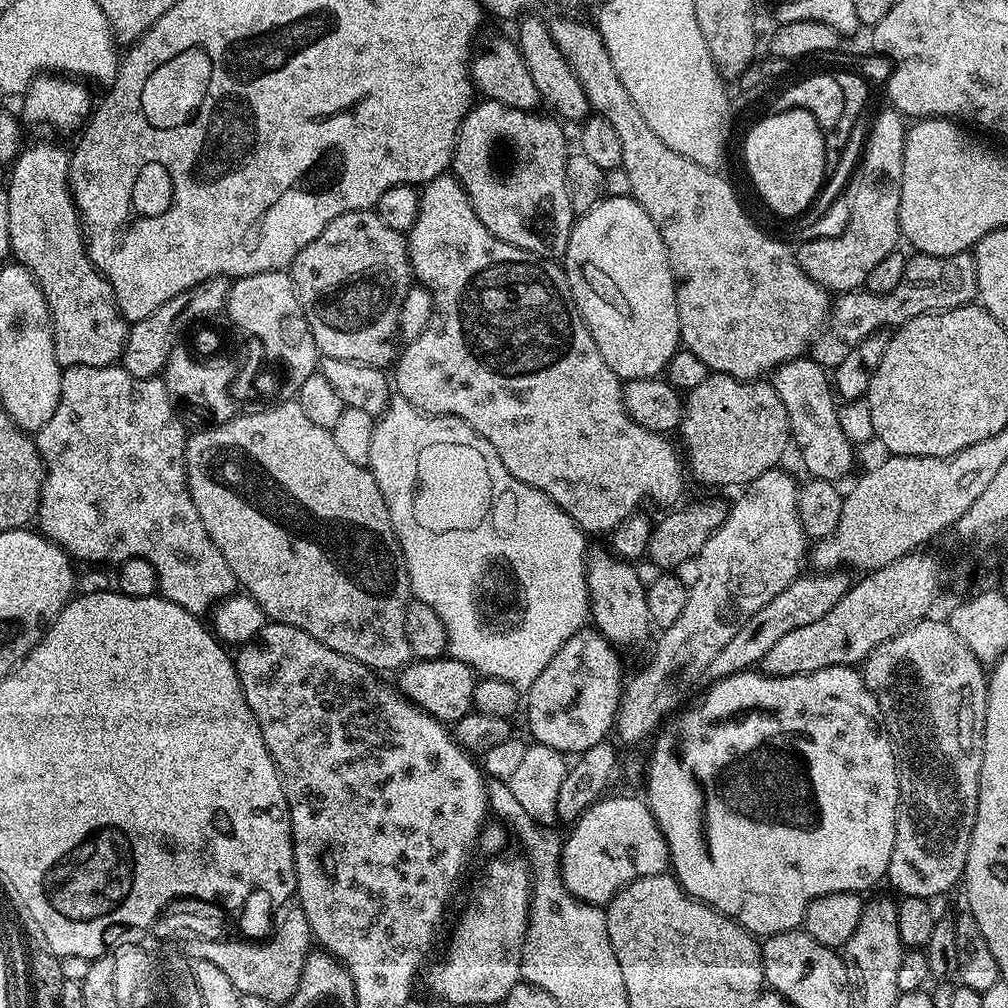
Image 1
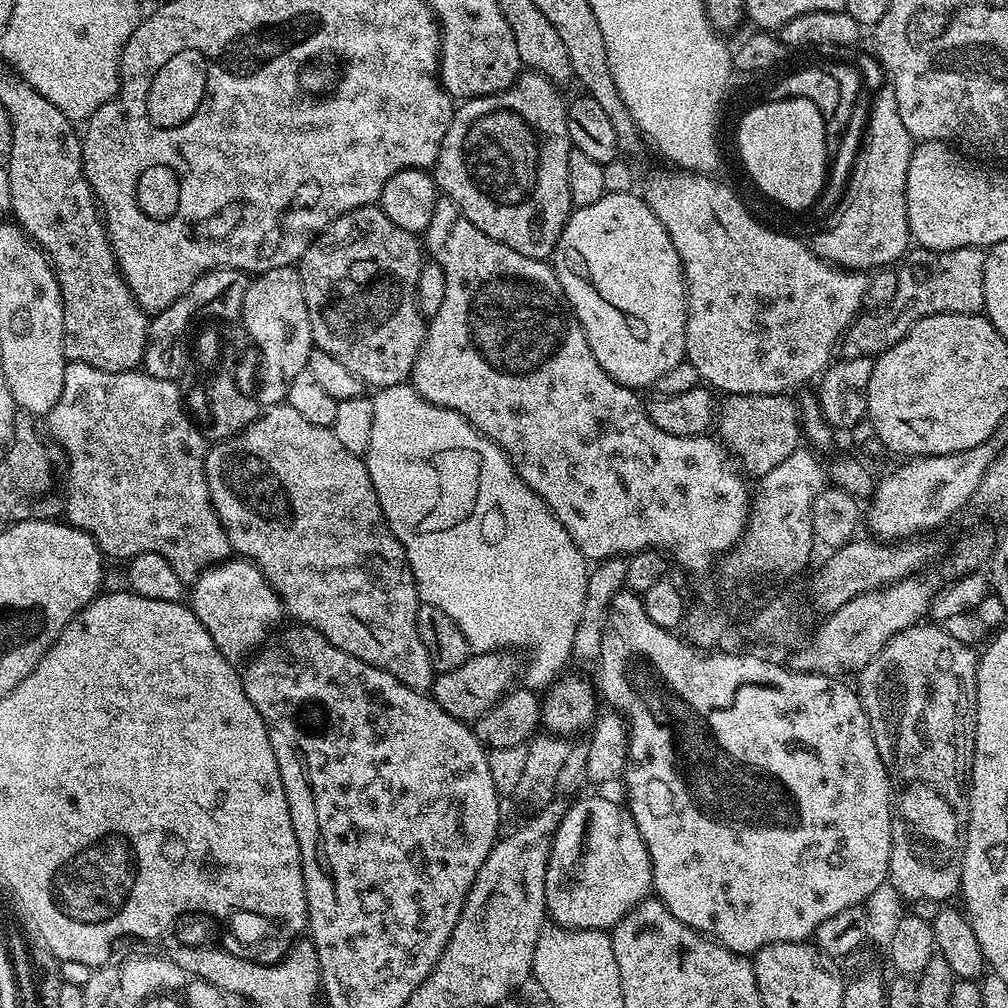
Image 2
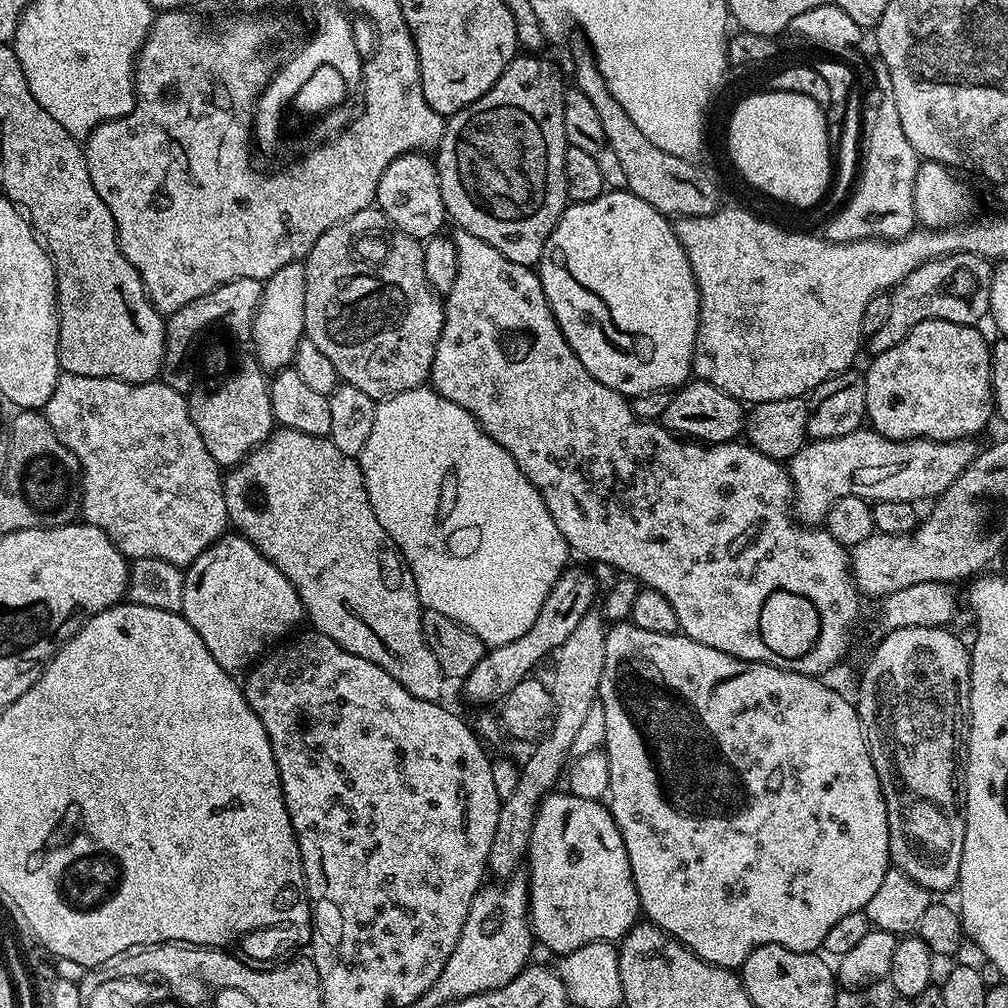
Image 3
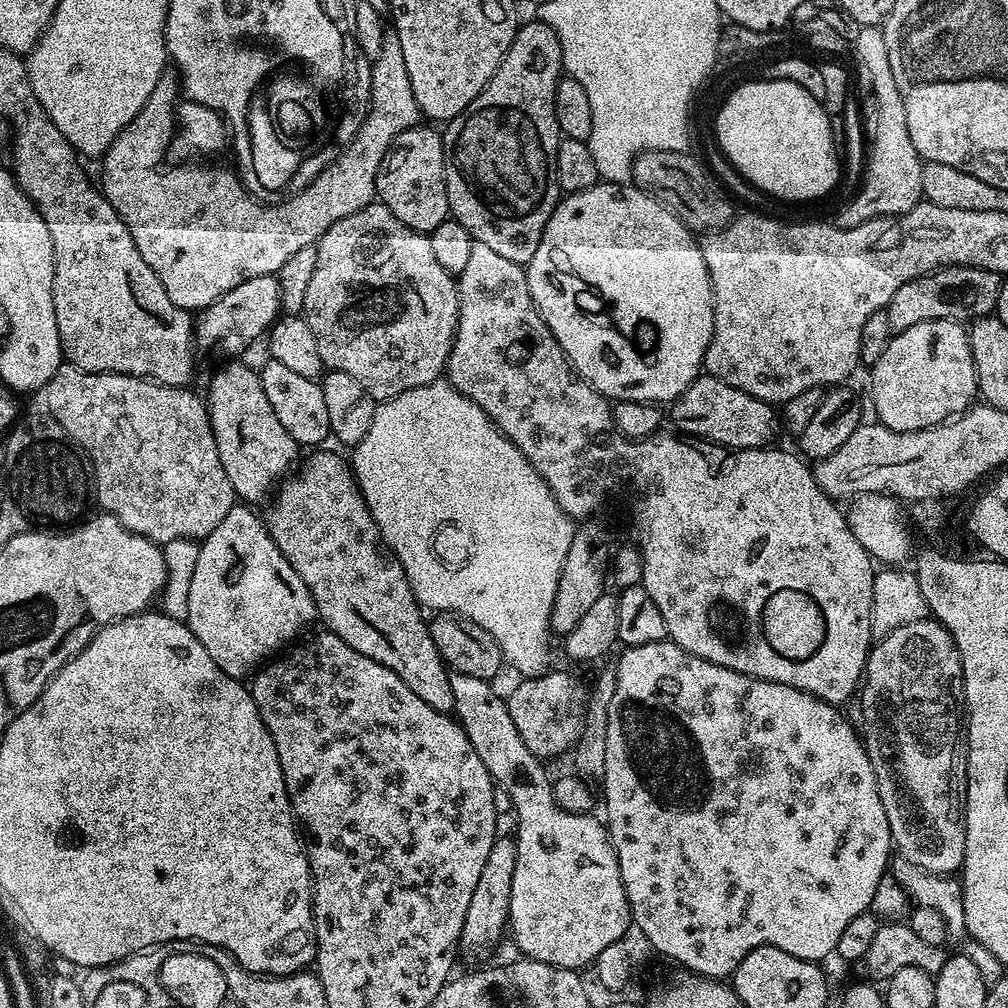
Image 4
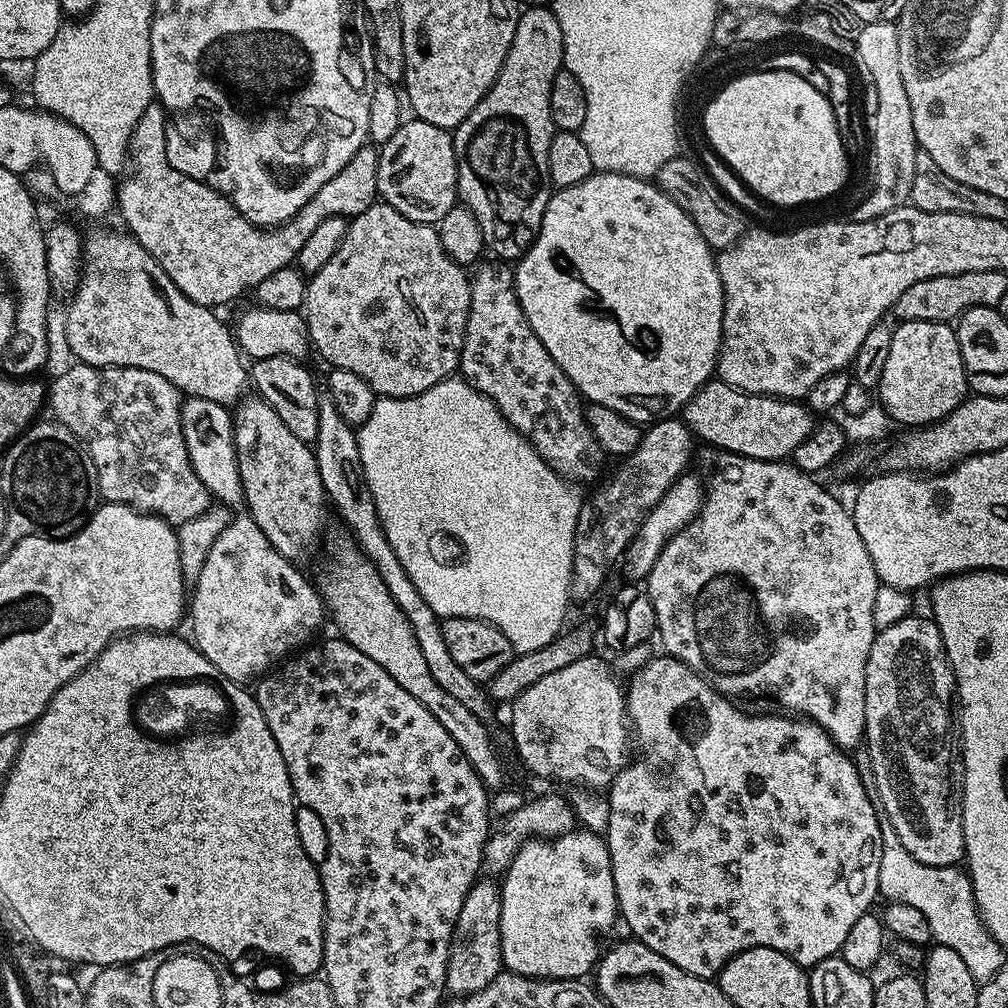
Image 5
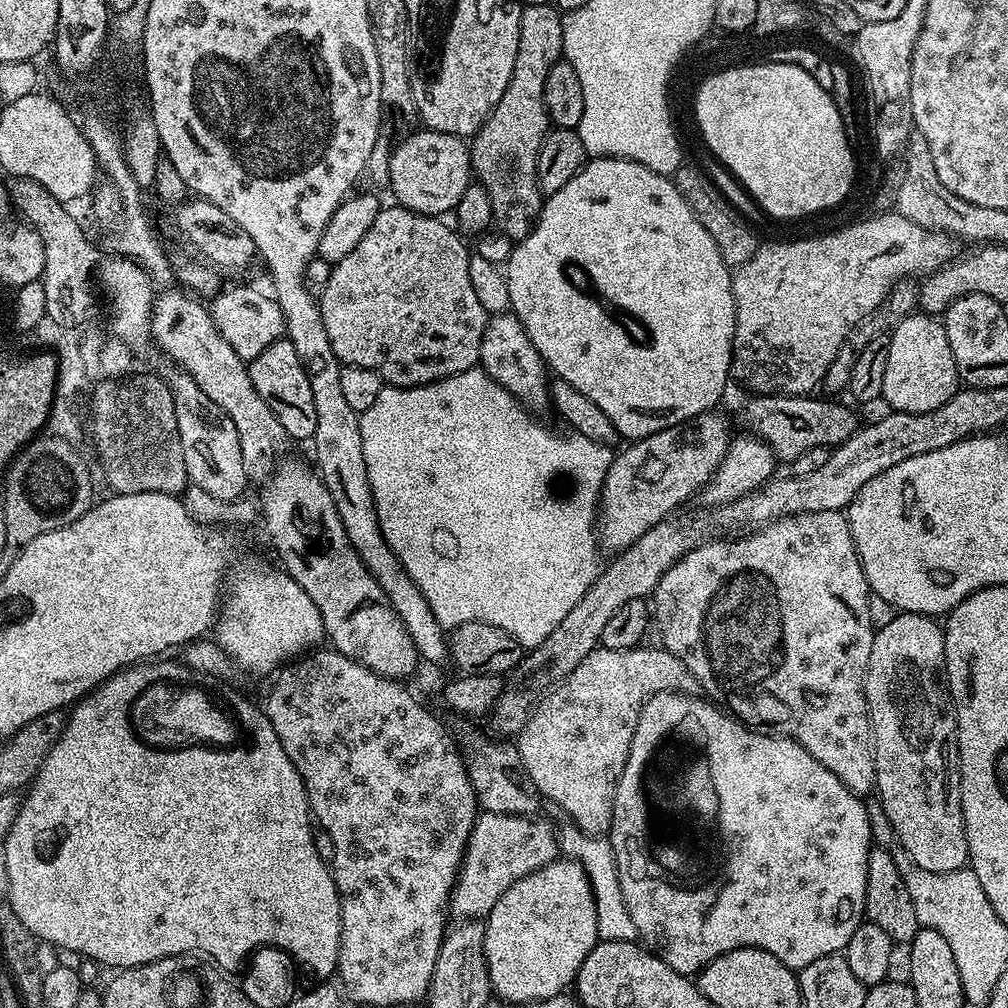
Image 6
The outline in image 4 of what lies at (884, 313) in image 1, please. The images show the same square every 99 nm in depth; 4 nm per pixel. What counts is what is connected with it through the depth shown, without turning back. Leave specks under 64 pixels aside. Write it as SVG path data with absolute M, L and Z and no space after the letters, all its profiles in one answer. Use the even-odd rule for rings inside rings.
M951 264L948 268L927 272L924 276L906 282L906 286L898 286L894 298L890 298L886 309L890 318L890 330L895 334L902 330L910 330L910 326L918 326L918 322L931 320L971 322L982 316L993 315L1001 283L1001 273L991 272L985 268Z

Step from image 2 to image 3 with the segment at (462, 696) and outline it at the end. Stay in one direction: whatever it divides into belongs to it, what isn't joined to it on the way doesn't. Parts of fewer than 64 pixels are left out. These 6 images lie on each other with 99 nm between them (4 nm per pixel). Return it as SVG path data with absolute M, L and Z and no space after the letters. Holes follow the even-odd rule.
M565 567L560 577L554 582L550 594L542 602L542 610L522 638L497 648L488 648L485 656L470 670L470 674L463 680L464 696L468 700L481 700L488 704L491 700L499 701L508 695L520 680L529 675L528 672L543 656L551 657L556 649L570 638L574 626L582 622L584 615L593 607L592 599L596 596L596 580L584 568Z

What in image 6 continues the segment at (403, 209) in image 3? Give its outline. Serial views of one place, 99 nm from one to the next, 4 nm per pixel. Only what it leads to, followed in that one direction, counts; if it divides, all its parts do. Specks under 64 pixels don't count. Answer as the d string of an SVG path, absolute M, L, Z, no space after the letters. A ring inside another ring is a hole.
M419 130L391 149L387 187L401 208L409 208L421 216L443 217L458 206L462 194L473 183L472 149L463 136Z

